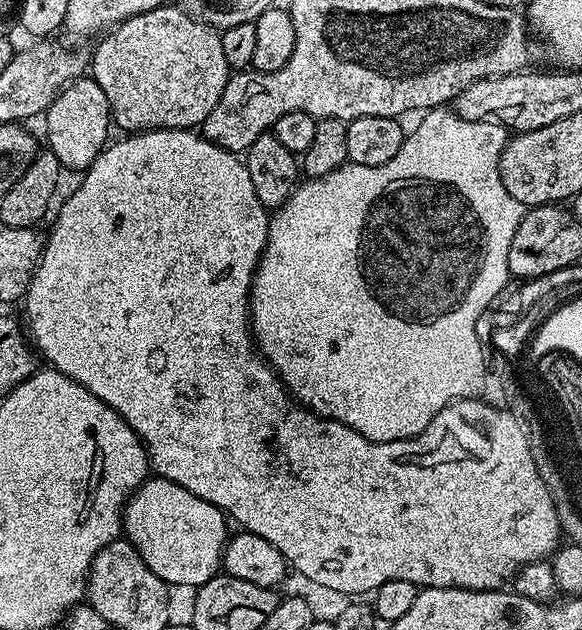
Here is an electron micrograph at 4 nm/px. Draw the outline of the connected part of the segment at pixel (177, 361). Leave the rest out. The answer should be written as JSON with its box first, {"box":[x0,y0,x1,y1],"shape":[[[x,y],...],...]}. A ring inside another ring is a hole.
{"box":[21,127,561,597],"shape":[[[162,127],[156,131],[127,133],[119,138],[123,139],[117,140],[116,143],[115,140],[108,142],[107,146],[103,148],[103,152],[91,162],[91,166],[82,172],[80,179],[83,180],[80,181],[79,188],[60,205],[59,212],[57,212],[58,207],[54,212],[54,215],[56,214],[55,224],[52,225],[51,232],[46,232],[43,254],[40,255],[39,263],[35,266],[31,283],[27,286],[27,293],[21,300],[24,315],[22,315],[22,318],[25,320],[25,331],[29,336],[30,342],[33,344],[34,350],[42,358],[44,355],[51,362],[48,364],[54,370],[65,373],[65,377],[77,381],[82,387],[89,389],[89,393],[93,393],[101,401],[105,401],[108,407],[113,408],[136,431],[140,439],[142,439],[144,447],[147,449],[147,462],[150,470],[158,478],[171,479],[177,485],[189,489],[189,493],[197,493],[197,497],[209,501],[215,507],[220,507],[234,522],[236,519],[240,523],[238,526],[242,530],[257,533],[257,537],[265,537],[265,541],[269,541],[269,545],[275,546],[286,557],[292,572],[300,571],[309,582],[316,583],[317,586],[324,587],[327,591],[336,591],[339,595],[347,595],[343,597],[363,597],[366,596],[363,595],[366,591],[367,594],[374,593],[381,585],[385,585],[385,581],[413,581],[413,585],[420,589],[427,587],[456,587],[457,589],[465,590],[498,591],[506,588],[509,581],[514,580],[517,572],[525,565],[546,560],[555,554],[561,543],[561,530],[555,501],[546,487],[545,481],[541,479],[537,465],[534,463],[534,454],[531,452],[527,428],[515,415],[511,414],[510,411],[504,410],[501,406],[492,406],[479,397],[474,399],[458,399],[456,403],[451,403],[445,409],[441,409],[441,413],[437,413],[437,417],[433,417],[433,421],[429,421],[429,425],[420,435],[414,435],[412,439],[374,443],[365,437],[361,437],[361,433],[349,429],[349,425],[345,425],[341,421],[326,419],[315,414],[314,411],[308,411],[306,407],[300,405],[294,398],[289,397],[287,388],[283,386],[283,380],[280,379],[275,368],[257,350],[254,338],[249,330],[251,282],[255,276],[259,259],[263,255],[263,250],[267,244],[269,211],[268,208],[264,207],[261,200],[259,200],[257,193],[253,193],[253,180],[249,177],[249,169],[246,162],[236,152],[221,149],[221,145],[209,141],[195,129]]]}

